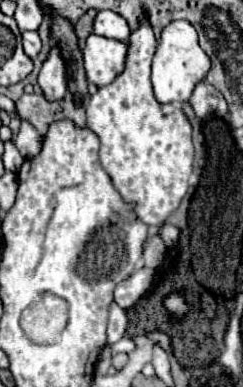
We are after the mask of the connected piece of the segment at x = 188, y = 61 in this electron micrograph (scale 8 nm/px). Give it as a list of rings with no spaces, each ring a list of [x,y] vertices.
[[[172,21],[162,29],[160,43],[152,61],[152,85],[160,103],[184,103],[210,71],[210,59],[198,43],[198,33],[188,21]]]

